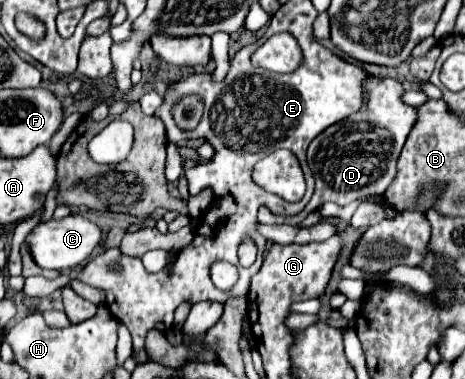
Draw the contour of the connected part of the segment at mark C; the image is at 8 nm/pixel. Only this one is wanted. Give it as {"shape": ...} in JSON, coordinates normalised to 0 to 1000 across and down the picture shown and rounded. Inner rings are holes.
{"shape":[[[146,567],[138,578],[108,578],[95,588],[82,588],[60,620],[56,620],[56,652],[73,683],[73,694],[90,710],[120,710],[120,715],[146,715],[155,704],[168,704],[189,683],[189,673],[202,662],[202,652],[215,641],[219,609],[211,594],[194,588],[189,578],[172,567]]]}

